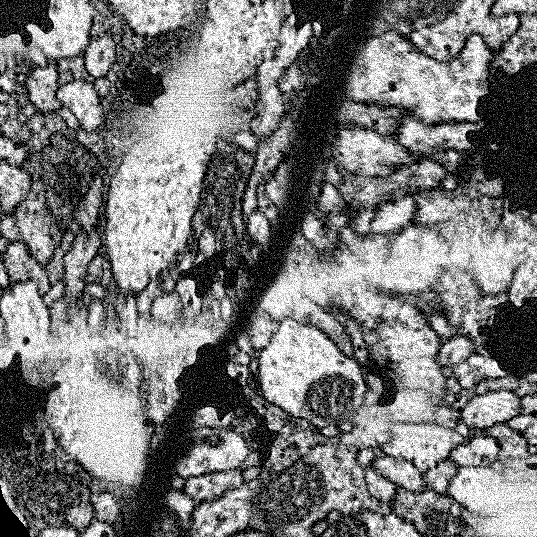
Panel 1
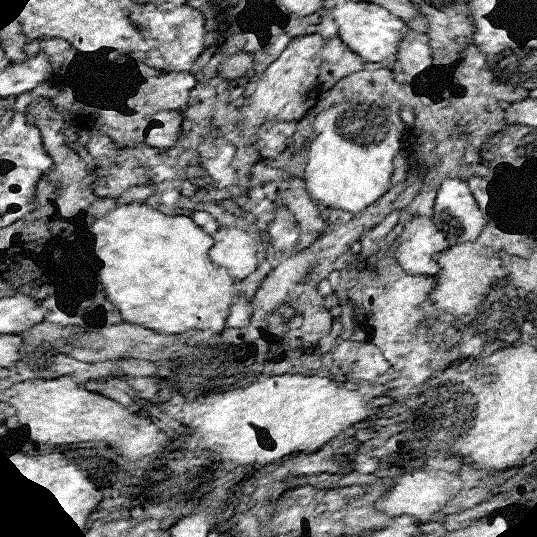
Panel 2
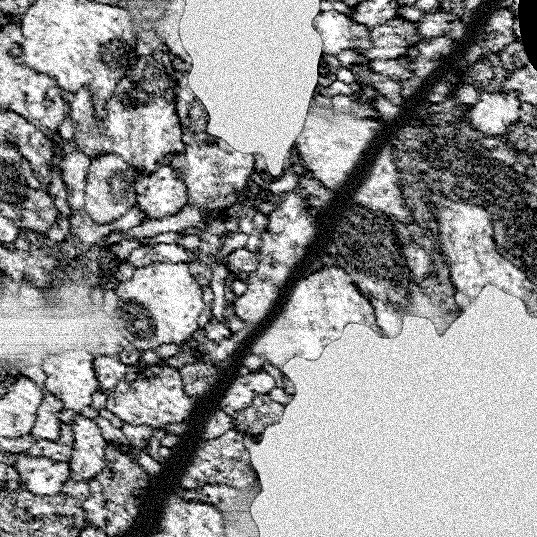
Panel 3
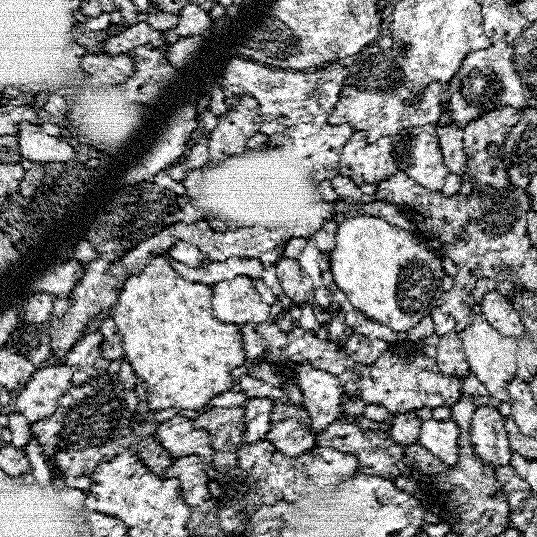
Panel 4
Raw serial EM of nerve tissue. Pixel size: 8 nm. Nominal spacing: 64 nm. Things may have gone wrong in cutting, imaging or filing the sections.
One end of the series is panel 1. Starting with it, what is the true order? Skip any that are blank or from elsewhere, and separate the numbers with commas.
1, 4, 2, 3

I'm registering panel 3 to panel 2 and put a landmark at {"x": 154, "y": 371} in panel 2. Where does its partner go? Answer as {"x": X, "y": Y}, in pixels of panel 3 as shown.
{"x": 401, "y": 279}

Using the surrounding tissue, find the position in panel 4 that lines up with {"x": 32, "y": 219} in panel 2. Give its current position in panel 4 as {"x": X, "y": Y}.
{"x": 124, "y": 451}

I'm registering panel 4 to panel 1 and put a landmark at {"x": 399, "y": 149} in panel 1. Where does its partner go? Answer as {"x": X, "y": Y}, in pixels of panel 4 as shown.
{"x": 193, "y": 457}

